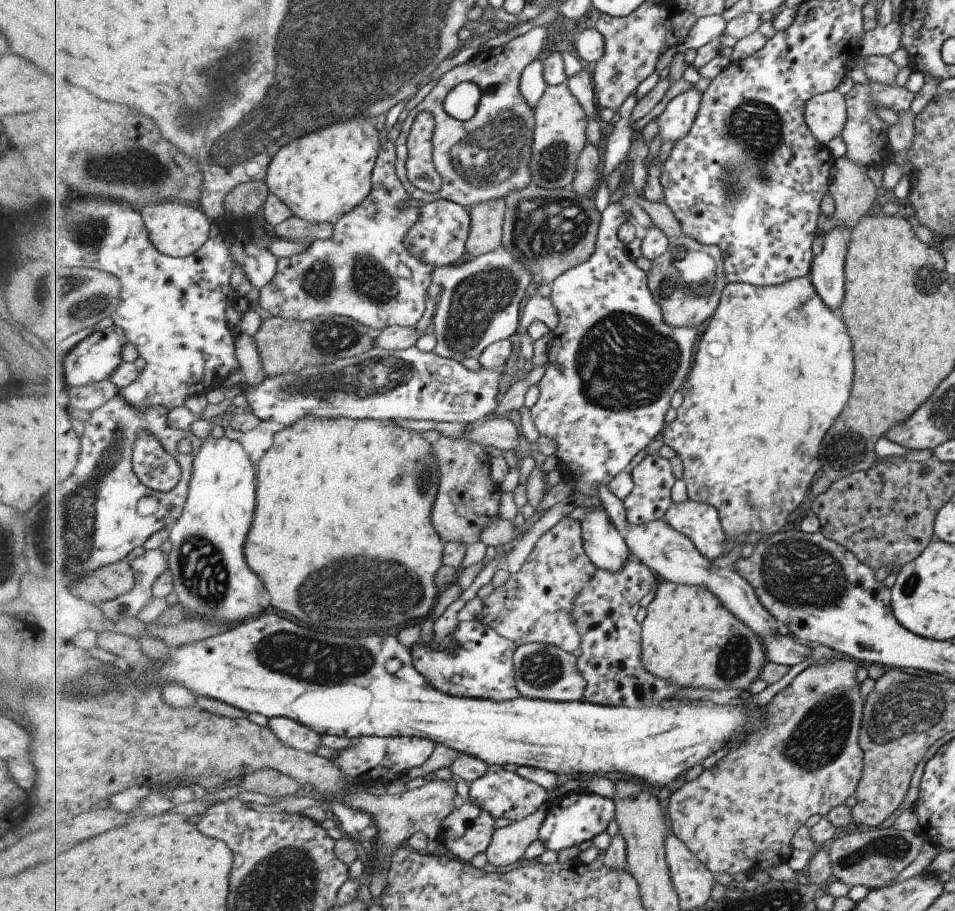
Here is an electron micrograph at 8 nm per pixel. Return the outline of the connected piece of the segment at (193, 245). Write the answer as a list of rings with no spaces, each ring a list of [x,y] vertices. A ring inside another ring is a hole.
[[[178,201],[145,205],[141,207],[141,213],[146,222],[146,228],[150,231],[150,238],[164,254],[173,257],[191,257],[202,250],[202,246],[210,240],[212,234],[211,218],[204,210],[191,204],[180,204]]]

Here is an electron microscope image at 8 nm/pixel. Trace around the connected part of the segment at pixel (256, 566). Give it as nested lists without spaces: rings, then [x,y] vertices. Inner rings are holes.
[[[306,416],[275,434],[273,446],[259,462],[256,518],[246,546],[250,568],[260,578],[266,578],[266,582],[270,582],[270,586],[266,588],[272,611],[280,610],[282,614],[316,630],[342,630],[356,634],[404,628],[421,623],[432,614],[434,604],[442,593],[438,586],[438,572],[444,567],[447,546],[433,520],[434,506],[440,494],[440,470],[434,457],[434,447],[438,446],[438,442],[429,442],[422,437],[424,431],[400,427],[396,421]]]

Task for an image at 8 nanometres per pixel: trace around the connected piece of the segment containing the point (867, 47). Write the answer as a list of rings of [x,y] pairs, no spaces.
[[[892,21],[886,26],[876,26],[866,31],[865,38],[862,38],[862,56],[868,57],[872,54],[880,56],[891,56],[900,48],[902,38],[902,26],[899,22]]]

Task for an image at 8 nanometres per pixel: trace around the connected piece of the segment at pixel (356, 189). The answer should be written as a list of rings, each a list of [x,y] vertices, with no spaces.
[[[354,116],[284,146],[269,168],[266,181],[272,194],[292,206],[295,216],[314,224],[334,222],[336,225],[373,193],[373,176],[382,151],[382,130],[376,124],[376,118]]]

